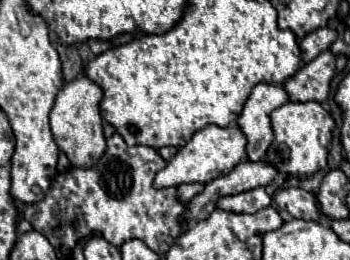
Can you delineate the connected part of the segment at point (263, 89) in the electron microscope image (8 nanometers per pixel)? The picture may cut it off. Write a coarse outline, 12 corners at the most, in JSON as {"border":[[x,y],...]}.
{"border":[[261,82],[239,116],[247,156],[257,162],[273,142],[269,114],[287,102],[283,84]]}

